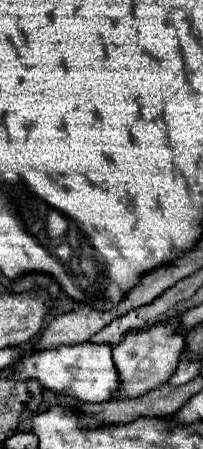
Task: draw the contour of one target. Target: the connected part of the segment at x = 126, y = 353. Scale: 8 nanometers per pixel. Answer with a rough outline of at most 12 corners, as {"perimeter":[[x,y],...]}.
{"perimeter":[[180,323],[132,331],[114,347],[122,387],[146,395],[184,353]]}

